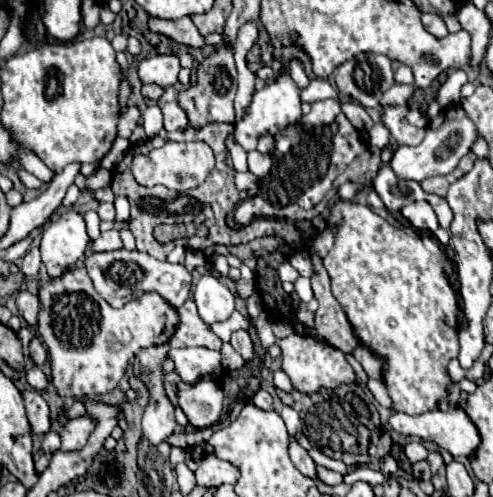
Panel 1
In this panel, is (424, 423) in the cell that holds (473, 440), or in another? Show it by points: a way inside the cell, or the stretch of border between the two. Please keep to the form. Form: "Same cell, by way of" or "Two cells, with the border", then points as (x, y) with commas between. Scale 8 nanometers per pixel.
Same cell, by way of (447, 428)

